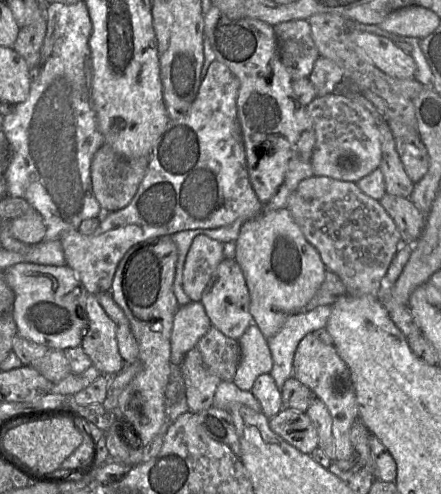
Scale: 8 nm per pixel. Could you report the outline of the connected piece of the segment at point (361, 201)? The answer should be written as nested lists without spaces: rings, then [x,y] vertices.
[[[312,176],[302,180],[288,198],[286,208],[305,239],[318,251],[326,270],[335,273],[351,296],[378,297],[381,280],[402,244],[400,233],[379,201],[365,195],[353,182]]]

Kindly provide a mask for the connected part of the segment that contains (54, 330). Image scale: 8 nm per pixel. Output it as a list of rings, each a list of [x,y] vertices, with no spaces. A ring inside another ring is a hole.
[[[22,262],[5,269],[3,274],[15,295],[13,317],[18,335],[49,349],[81,345],[88,326],[85,308],[89,292],[71,267]]]

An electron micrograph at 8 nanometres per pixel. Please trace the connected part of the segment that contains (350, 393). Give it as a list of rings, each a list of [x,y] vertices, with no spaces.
[[[308,333],[296,348],[292,378],[307,386],[327,407],[332,418],[332,434],[335,441],[334,461],[350,458],[353,453],[350,432],[352,425],[358,420],[358,406],[350,370],[335,347],[324,344]]]

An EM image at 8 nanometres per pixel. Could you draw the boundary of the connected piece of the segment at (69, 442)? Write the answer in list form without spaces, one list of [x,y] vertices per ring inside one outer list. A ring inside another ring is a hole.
[[[56,416],[32,421],[9,430],[3,439],[4,448],[36,472],[67,472],[88,463],[93,455],[93,442],[72,417]]]

